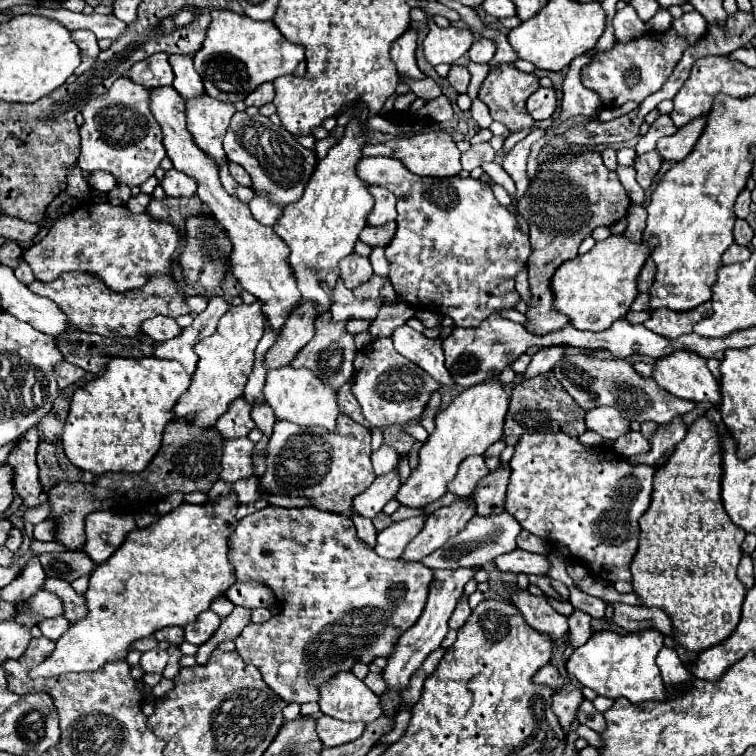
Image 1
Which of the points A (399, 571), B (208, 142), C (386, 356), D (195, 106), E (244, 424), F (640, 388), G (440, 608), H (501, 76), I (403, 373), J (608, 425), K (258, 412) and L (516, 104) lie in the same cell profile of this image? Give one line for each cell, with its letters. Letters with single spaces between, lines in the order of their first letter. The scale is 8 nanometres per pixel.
A
B D
C I
E
F
G
H L
J
K

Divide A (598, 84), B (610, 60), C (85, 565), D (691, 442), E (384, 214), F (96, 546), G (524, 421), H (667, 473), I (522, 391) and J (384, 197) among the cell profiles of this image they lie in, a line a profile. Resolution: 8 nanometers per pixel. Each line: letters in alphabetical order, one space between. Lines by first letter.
A B
C
D H
E J
F
G I

